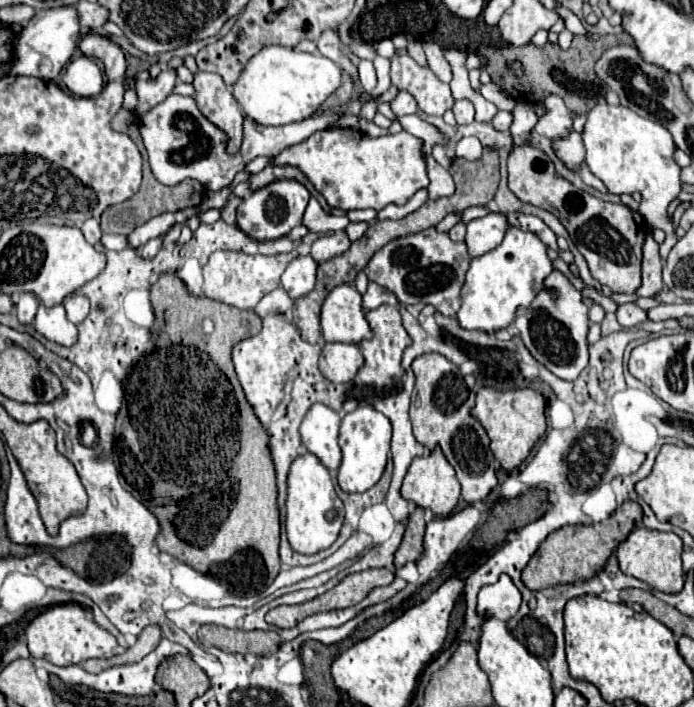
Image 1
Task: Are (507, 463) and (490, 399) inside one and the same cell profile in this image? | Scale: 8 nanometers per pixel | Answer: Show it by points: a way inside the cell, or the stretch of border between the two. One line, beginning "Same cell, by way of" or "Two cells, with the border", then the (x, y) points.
Same cell, by way of (514, 430)

